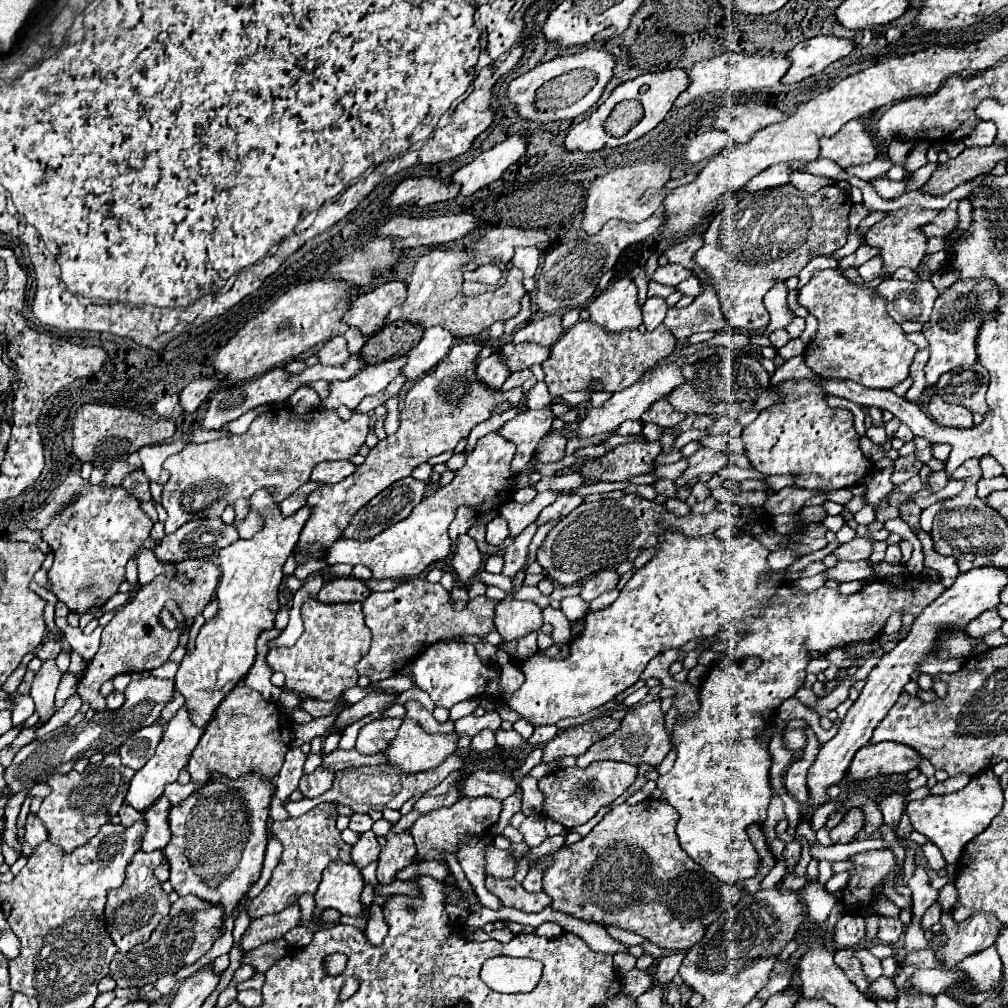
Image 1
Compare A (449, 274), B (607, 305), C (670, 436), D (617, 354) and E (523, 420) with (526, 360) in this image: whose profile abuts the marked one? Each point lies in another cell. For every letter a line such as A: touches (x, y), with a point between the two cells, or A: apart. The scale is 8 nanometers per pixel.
A: apart
B: apart
C: apart
D: touches (547, 356)
E: apart

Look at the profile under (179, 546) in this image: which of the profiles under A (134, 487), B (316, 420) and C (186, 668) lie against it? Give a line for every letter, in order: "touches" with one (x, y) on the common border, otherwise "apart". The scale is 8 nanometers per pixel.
A: apart
B: touches (192, 520)
C: touches (226, 545)

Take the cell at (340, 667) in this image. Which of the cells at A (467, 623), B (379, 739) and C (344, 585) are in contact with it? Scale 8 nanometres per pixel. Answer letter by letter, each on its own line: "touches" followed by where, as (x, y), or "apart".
A: touches (371, 638)
B: apart
C: touches (338, 602)

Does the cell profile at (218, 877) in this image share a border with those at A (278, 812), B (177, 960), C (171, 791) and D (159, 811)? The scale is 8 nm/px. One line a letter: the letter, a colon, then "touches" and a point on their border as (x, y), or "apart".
A: touches (268, 806)
B: touches (206, 901)
C: touches (186, 797)
D: touches (169, 828)

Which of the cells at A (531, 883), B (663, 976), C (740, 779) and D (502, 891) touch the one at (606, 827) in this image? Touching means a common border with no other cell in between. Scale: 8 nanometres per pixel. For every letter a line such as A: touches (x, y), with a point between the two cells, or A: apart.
A: touches (542, 874)
B: touches (677, 950)
C: touches (702, 865)
D: touches (549, 897)

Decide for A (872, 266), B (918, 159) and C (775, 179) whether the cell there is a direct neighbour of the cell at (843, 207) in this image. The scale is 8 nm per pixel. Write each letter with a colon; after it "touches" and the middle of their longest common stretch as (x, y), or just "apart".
A: apart
B: apart
C: touches (766, 187)

